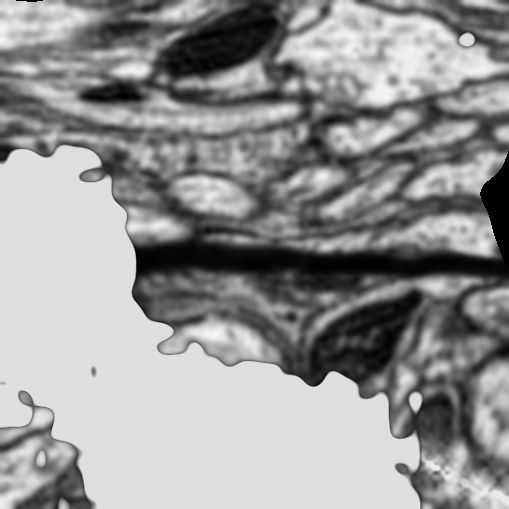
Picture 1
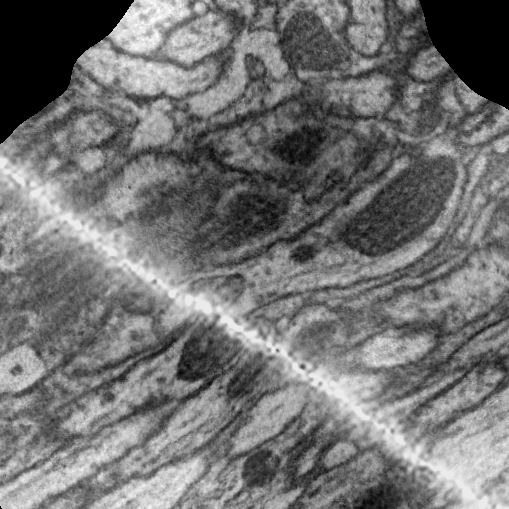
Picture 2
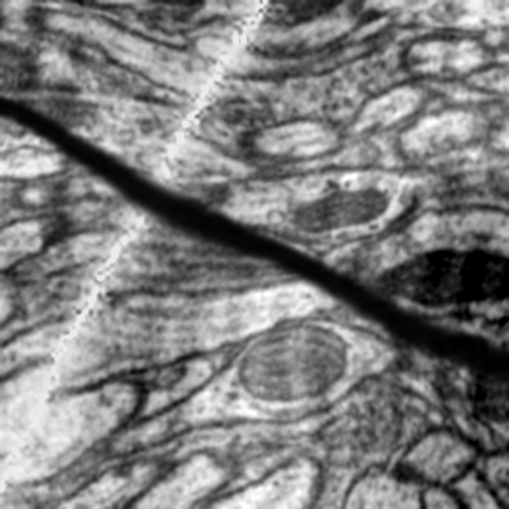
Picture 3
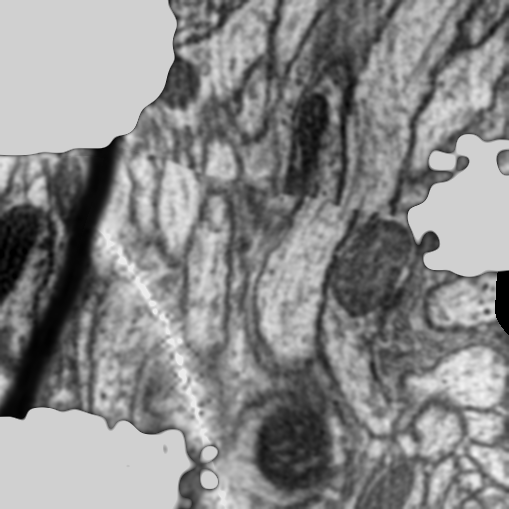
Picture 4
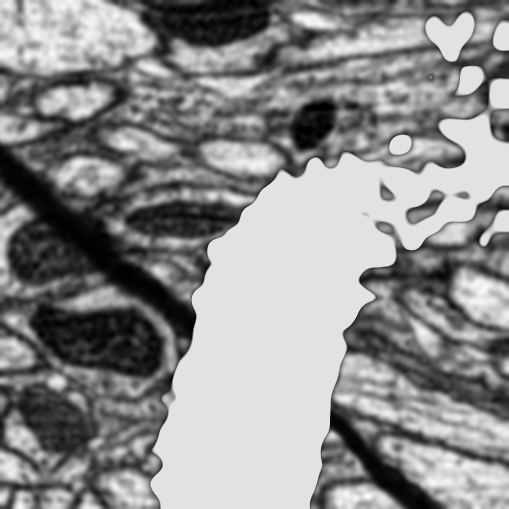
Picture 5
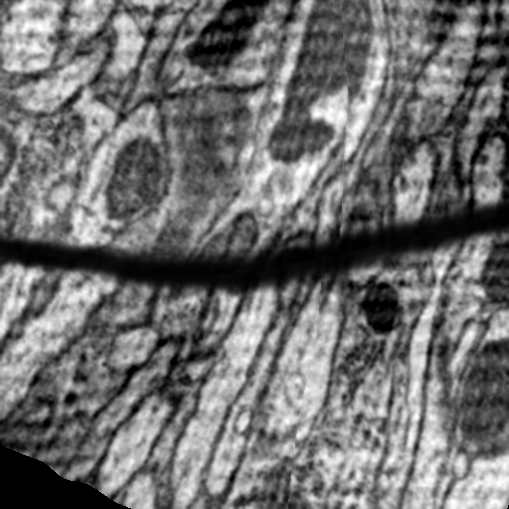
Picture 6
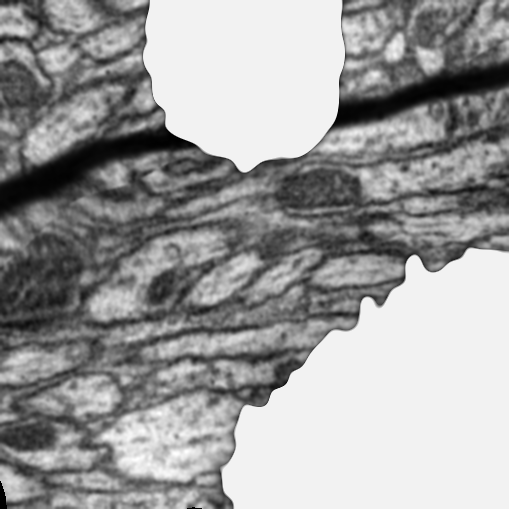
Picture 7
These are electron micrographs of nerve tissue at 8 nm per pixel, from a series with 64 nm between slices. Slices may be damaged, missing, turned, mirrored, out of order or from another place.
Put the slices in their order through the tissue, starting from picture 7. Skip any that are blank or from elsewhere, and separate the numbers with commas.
7, 2, 6, 5, 3, 1, 4

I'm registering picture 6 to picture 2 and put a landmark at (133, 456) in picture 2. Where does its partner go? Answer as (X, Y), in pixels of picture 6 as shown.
(265, 340)

